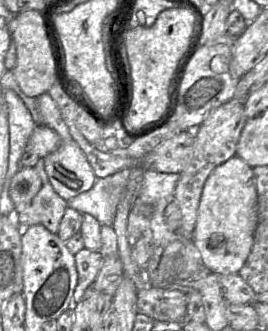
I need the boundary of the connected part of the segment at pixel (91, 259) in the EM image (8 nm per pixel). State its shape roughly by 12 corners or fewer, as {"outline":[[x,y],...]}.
{"outline":[[87,248],[74,258],[78,280],[70,301],[72,310],[95,281],[103,262]]}

